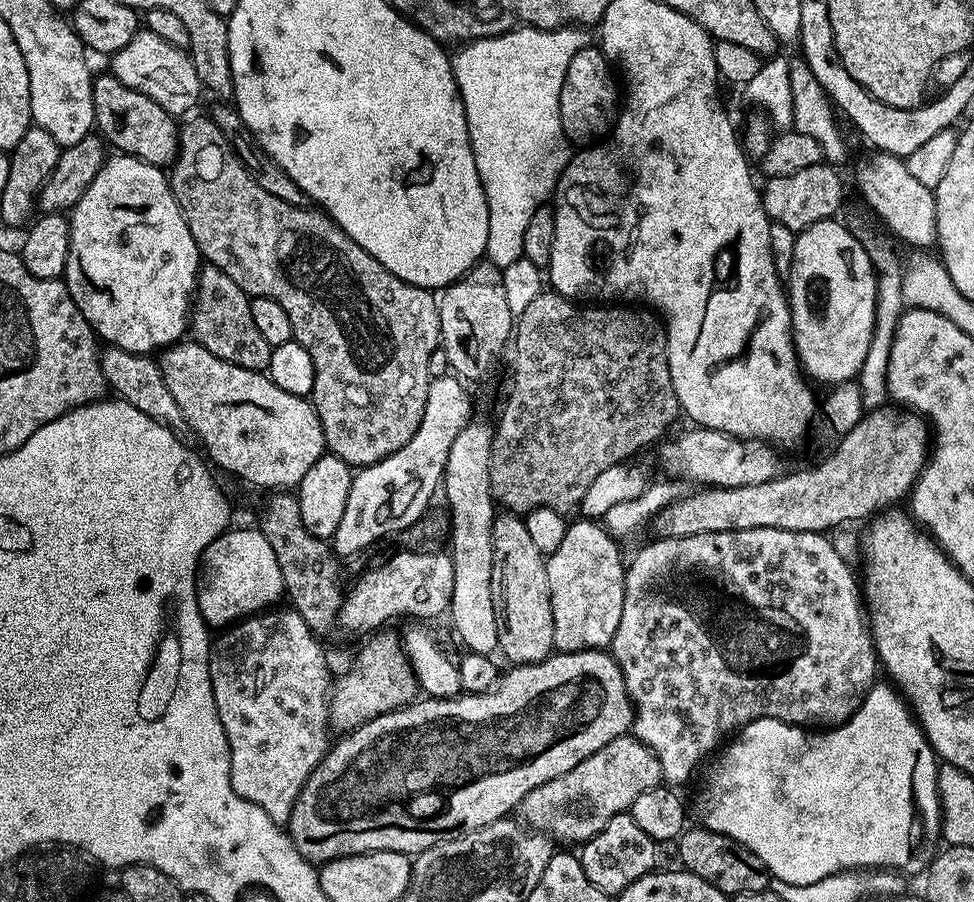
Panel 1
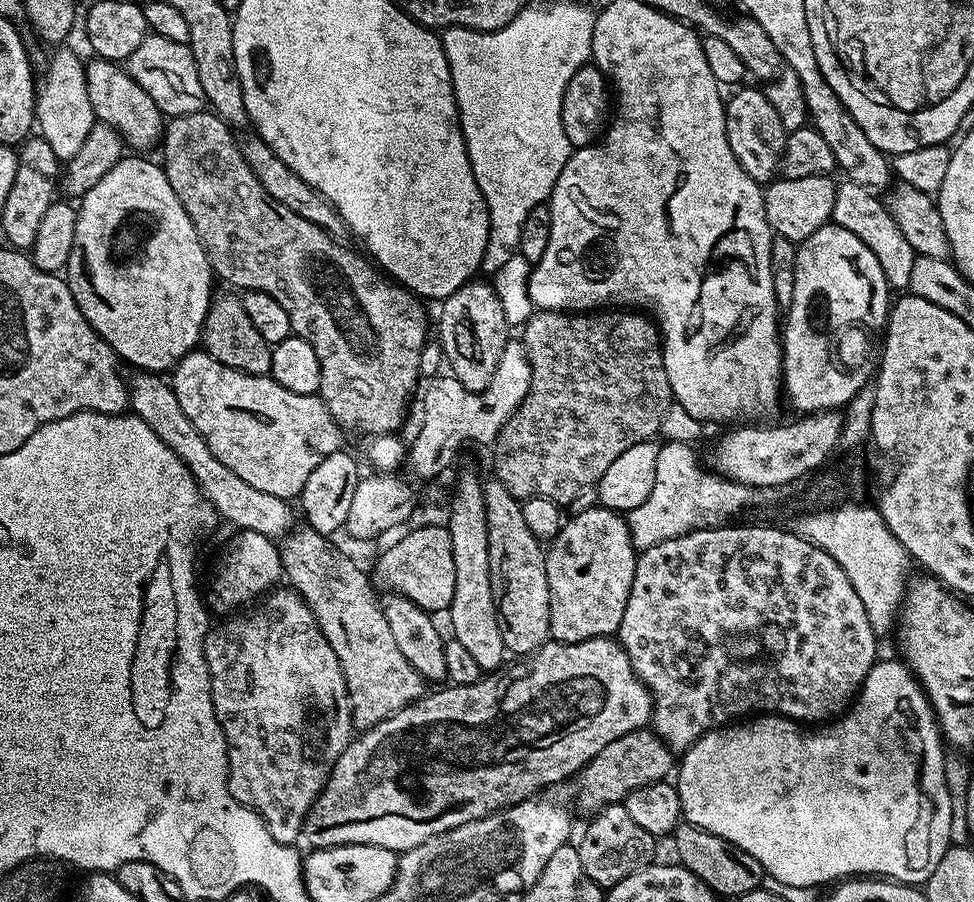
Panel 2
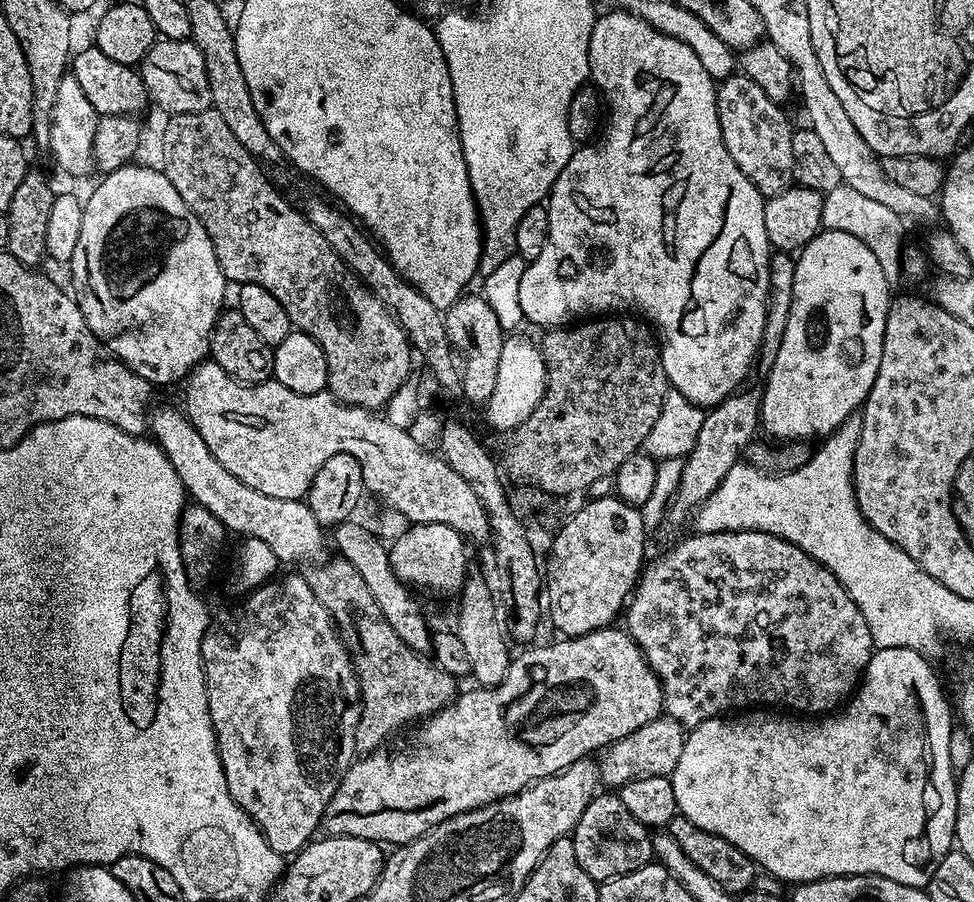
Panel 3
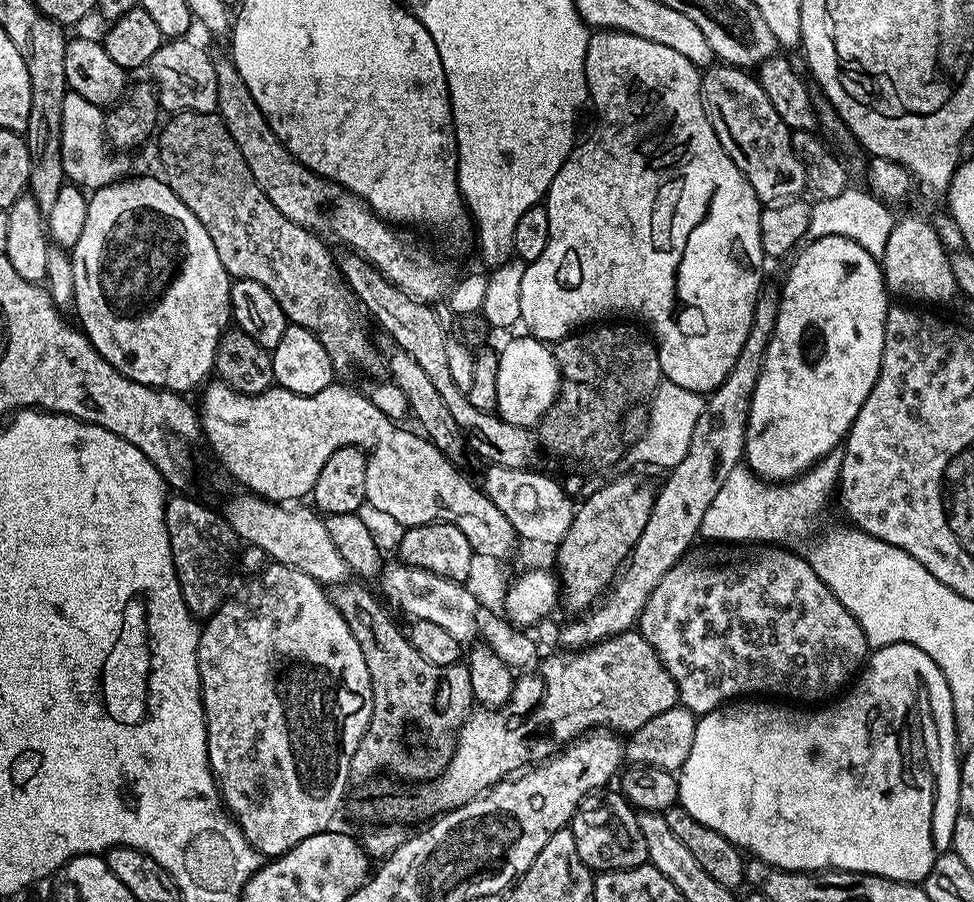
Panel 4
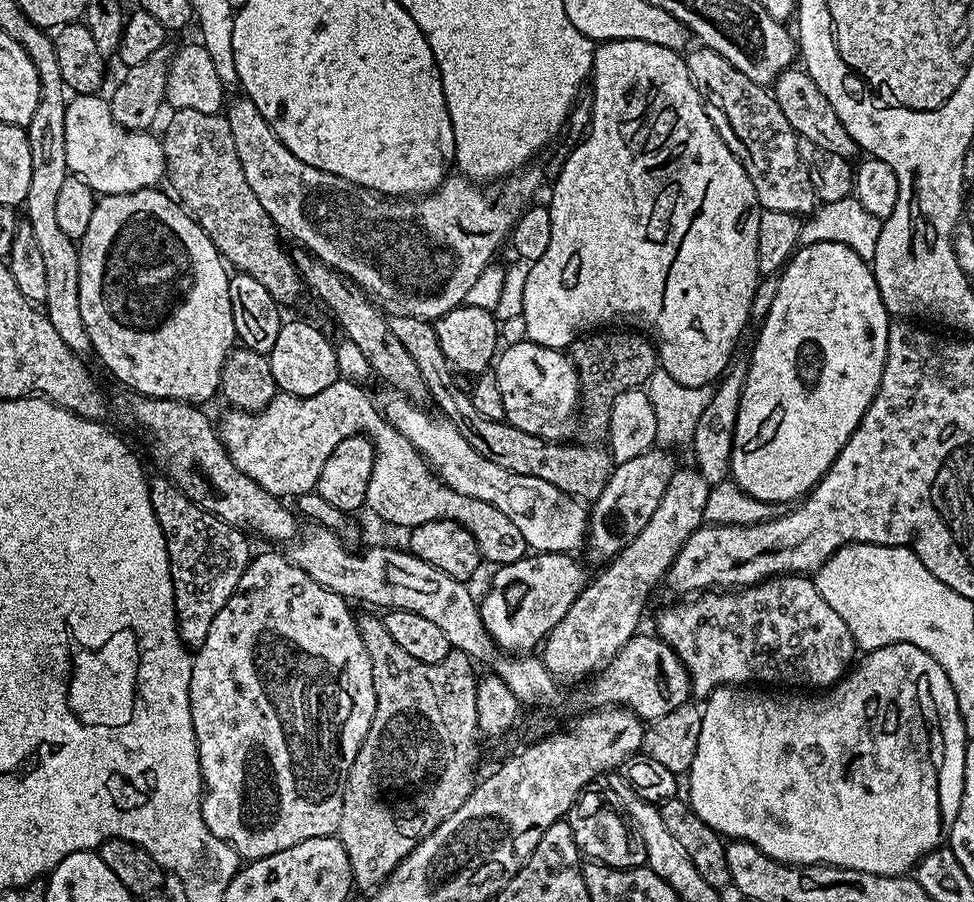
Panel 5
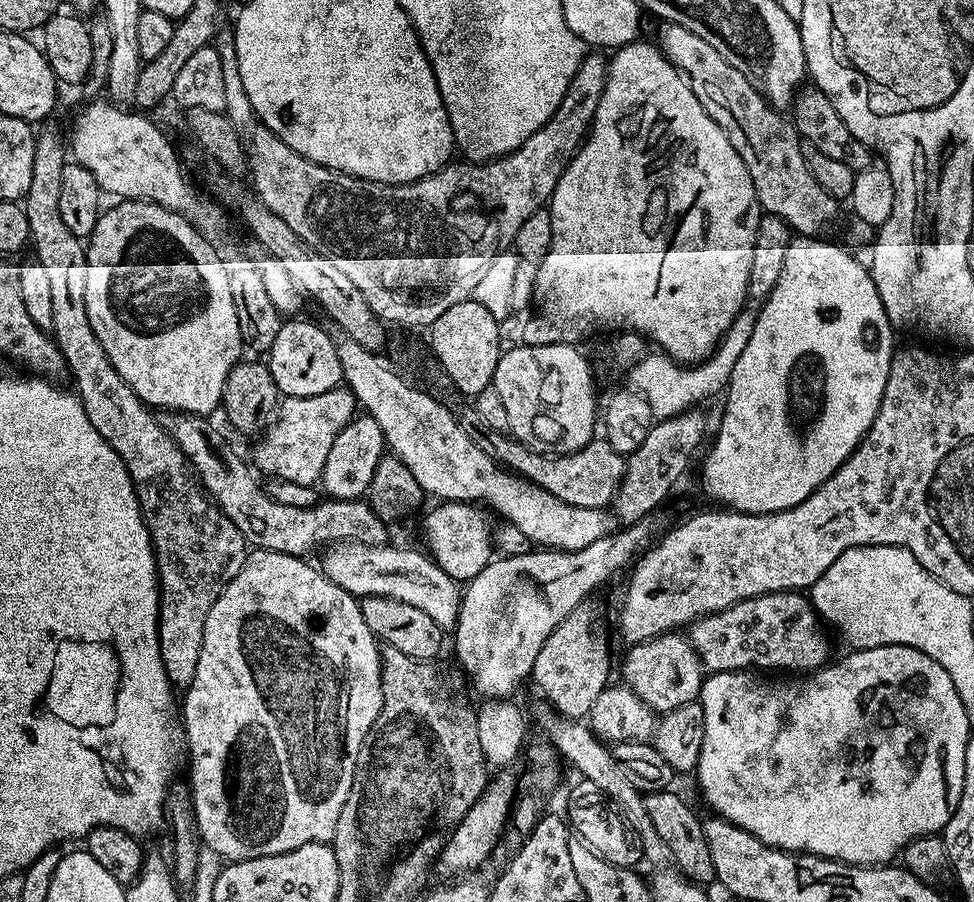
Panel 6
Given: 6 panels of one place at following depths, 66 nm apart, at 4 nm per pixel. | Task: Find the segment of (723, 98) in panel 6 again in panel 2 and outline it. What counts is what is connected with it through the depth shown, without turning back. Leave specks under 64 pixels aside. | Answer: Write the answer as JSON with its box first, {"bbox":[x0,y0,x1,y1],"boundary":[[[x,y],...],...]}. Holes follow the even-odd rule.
{"bbox":[724,87,789,186],"boundary":[[[737,87],[732,93],[737,92],[732,97],[729,95],[724,105],[726,138],[742,170],[750,174],[755,184],[764,186],[777,179],[789,132],[784,128],[777,110],[767,100],[766,92],[760,88],[758,90],[744,87]]]}

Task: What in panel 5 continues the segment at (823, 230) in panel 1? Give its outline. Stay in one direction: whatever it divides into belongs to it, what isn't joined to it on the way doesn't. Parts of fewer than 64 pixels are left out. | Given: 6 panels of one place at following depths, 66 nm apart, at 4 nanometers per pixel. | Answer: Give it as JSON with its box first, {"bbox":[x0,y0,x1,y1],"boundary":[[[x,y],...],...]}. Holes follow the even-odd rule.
{"bbox":[730,242,890,506],"boundary":[[[838,242],[797,247],[796,251],[792,253],[791,260],[784,265],[780,272],[780,281],[778,282],[778,290],[774,294],[774,302],[759,325],[759,328],[761,327],[760,334],[756,338],[756,345],[752,348],[752,356],[747,357],[746,386],[742,390],[742,398],[738,406],[738,418],[734,426],[734,442],[732,443],[730,479],[733,484],[737,484],[743,492],[750,494],[763,504],[773,506],[788,503],[791,505],[807,496],[816,487],[817,482],[830,470],[834,458],[838,458],[842,446],[846,446],[850,434],[854,434],[854,430],[862,422],[862,418],[878,390],[886,362],[889,323],[890,317],[880,297],[880,291],[869,261],[859,257],[850,246],[840,245]]]}

